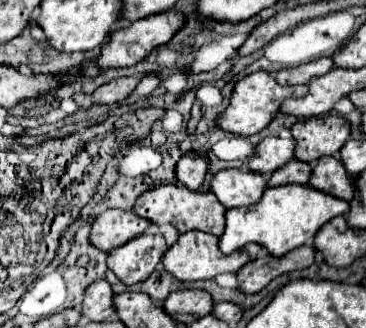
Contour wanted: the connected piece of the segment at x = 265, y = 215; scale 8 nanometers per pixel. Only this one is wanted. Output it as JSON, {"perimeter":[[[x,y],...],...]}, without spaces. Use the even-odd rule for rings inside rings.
{"perimeter":[[[279,185],[279,187],[269,187],[263,193],[263,199],[259,203],[253,203],[249,207],[235,207],[227,209],[227,227],[221,237],[221,251],[223,253],[233,253],[247,243],[259,243],[267,247],[267,251],[275,257],[281,257],[301,245],[307,245],[313,241],[315,233],[333,217],[337,215],[347,215],[349,201],[337,199],[325,191],[313,189],[309,185]]]}

